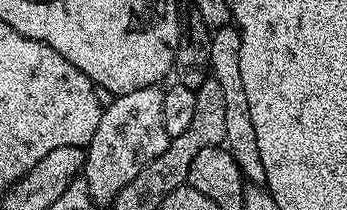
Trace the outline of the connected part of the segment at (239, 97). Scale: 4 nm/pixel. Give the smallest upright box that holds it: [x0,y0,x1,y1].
[208,25,266,185]

